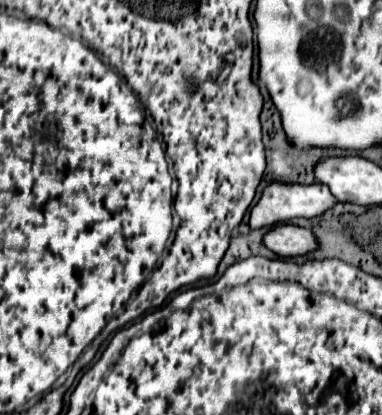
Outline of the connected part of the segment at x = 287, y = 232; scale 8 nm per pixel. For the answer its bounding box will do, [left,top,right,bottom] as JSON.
[262,224,316,256]

